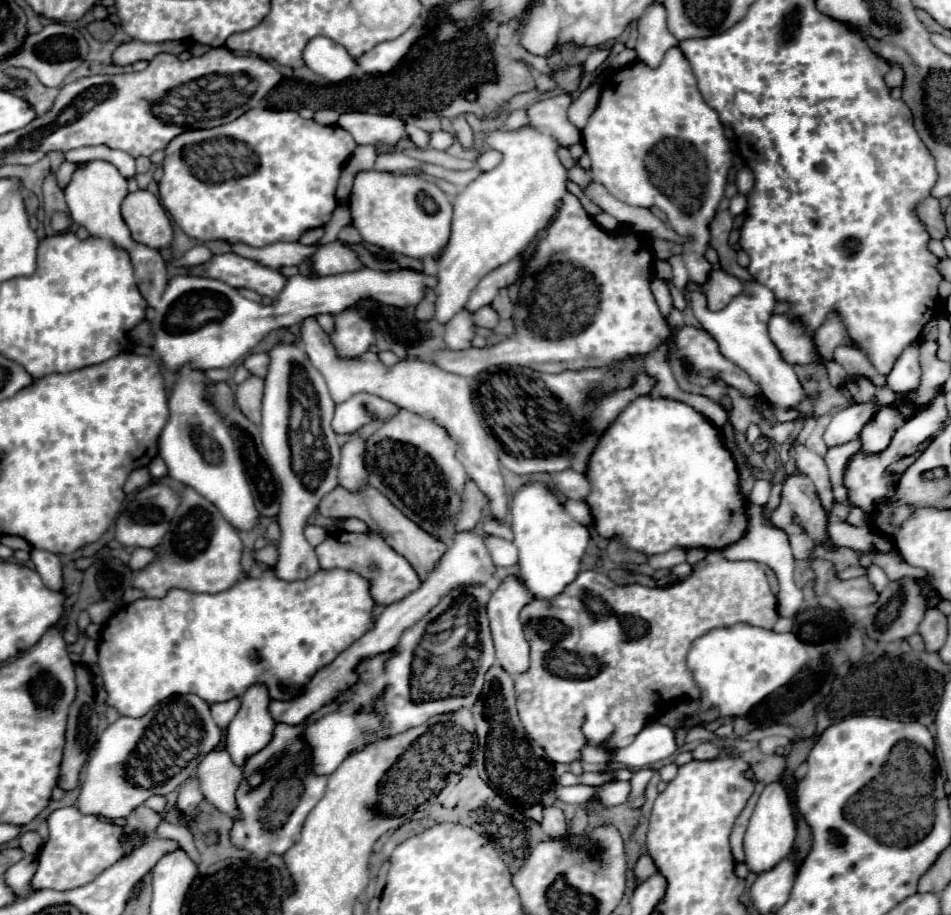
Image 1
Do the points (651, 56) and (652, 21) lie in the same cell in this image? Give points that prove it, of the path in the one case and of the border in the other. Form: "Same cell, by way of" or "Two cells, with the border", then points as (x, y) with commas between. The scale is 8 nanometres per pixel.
Same cell, by way of (653, 38)

